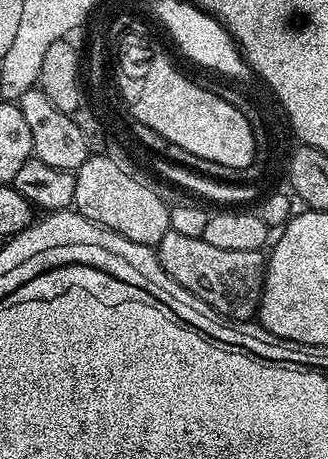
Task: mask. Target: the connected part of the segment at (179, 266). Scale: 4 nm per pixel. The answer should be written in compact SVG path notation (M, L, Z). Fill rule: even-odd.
M169 230L157 244L161 269L181 288L193 297L211 306L217 314L234 321L251 321L256 318L263 296L263 278L267 276L267 264L263 251L241 249L216 249L209 241L197 237L185 237Z

